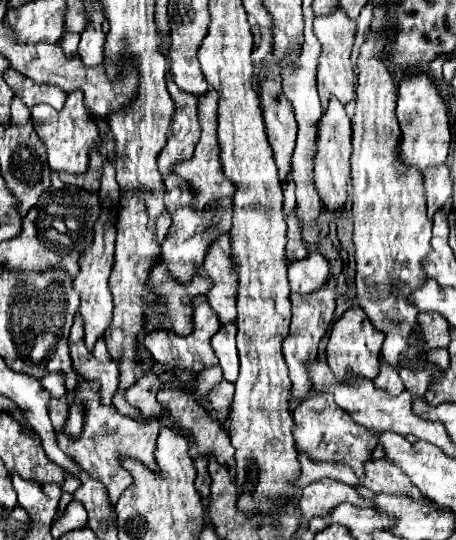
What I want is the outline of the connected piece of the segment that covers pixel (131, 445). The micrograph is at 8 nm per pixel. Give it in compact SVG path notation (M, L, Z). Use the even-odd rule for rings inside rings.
M76 374L76 378L78 378L78 388L76 388L74 404L84 404L84 432L76 440L68 440L68 436L64 436L64 432L58 432L64 426L64 412L68 412L68 404L72 404L72 402L66 396L64 398L50 398L48 408L50 408L50 418L54 424L56 436L58 436L58 446L72 460L76 460L90 476L94 476L96 480L106 484L110 500L112 500L112 504L116 504L118 496L132 484L130 472L124 470L120 464L120 456L138 458L142 464L146 464L148 468L154 470L156 468L154 450L156 450L160 420L152 418L148 422L136 422L130 416L122 416L114 406L100 404L100 382L84 380L80 374Z

